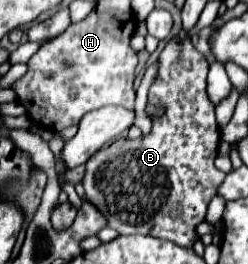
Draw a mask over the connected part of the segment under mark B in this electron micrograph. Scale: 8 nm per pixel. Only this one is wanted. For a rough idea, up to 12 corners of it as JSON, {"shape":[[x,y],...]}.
{"shape":[[160,54],[152,130],[98,150],[86,200],[118,234],[198,238],[218,182],[206,58]]}

